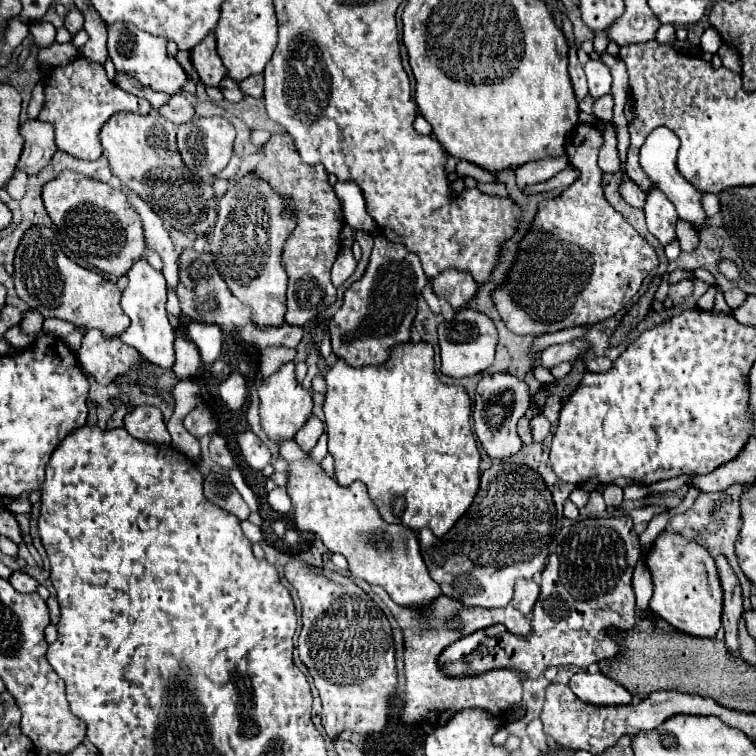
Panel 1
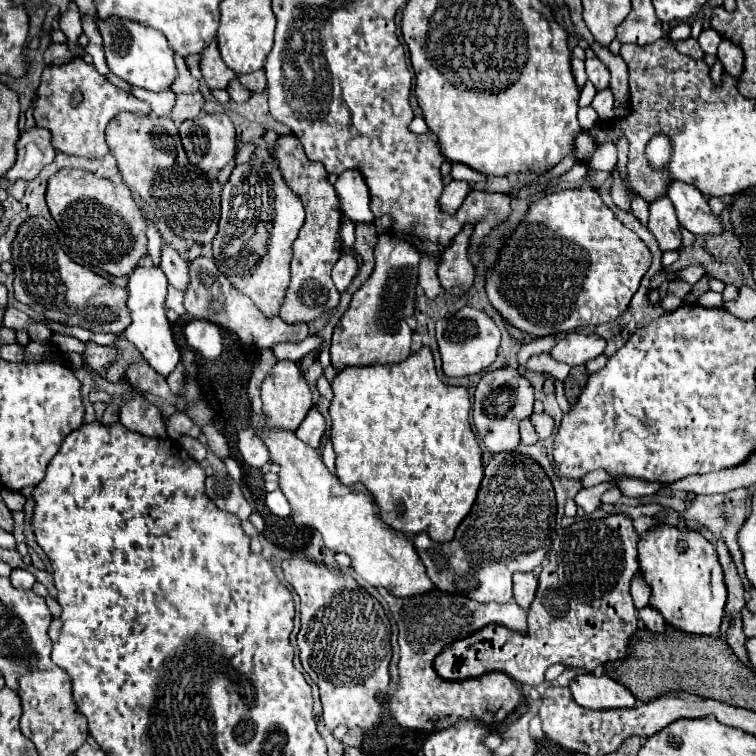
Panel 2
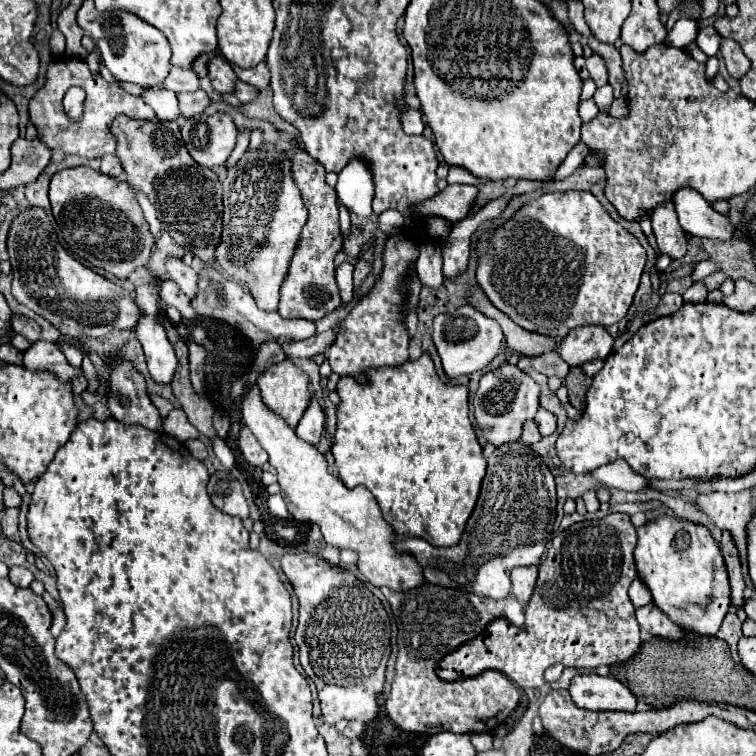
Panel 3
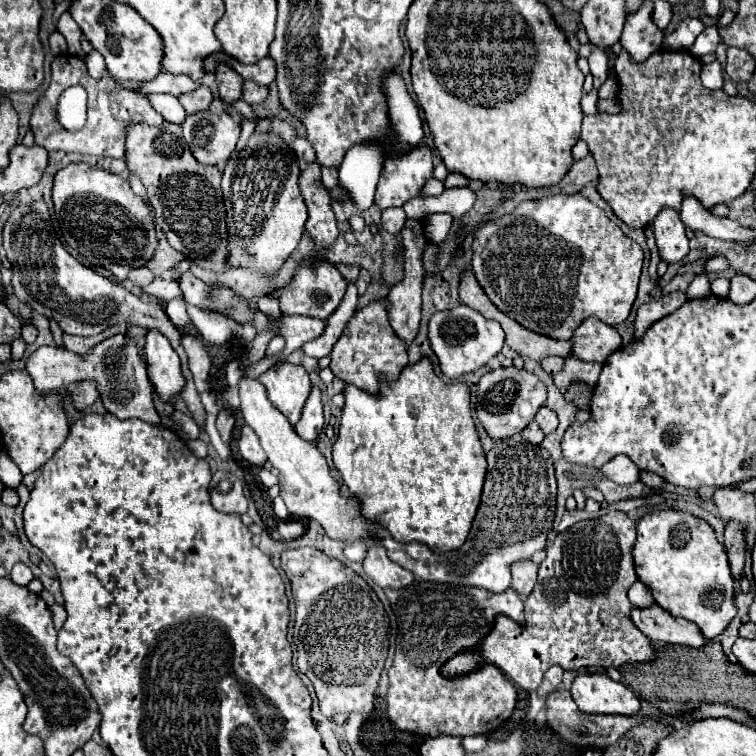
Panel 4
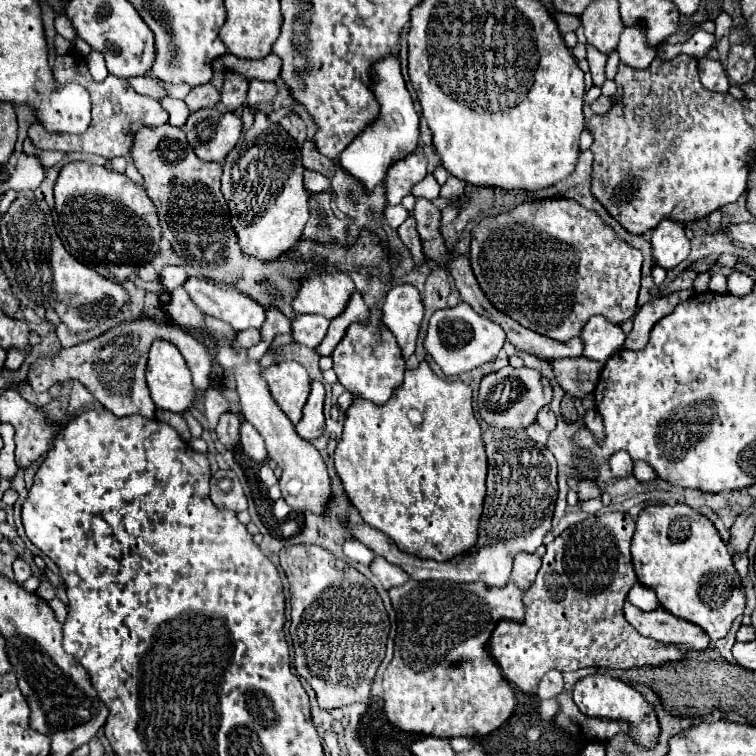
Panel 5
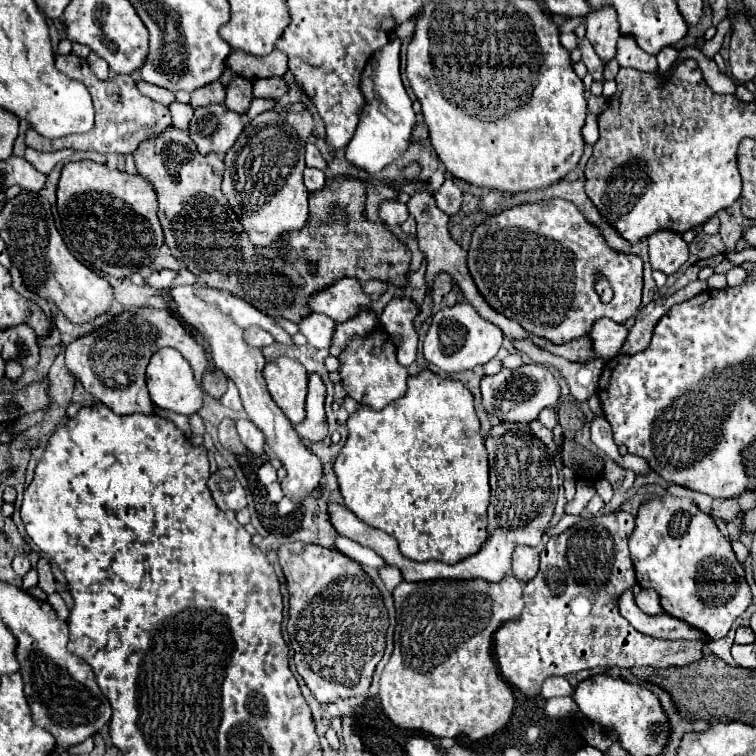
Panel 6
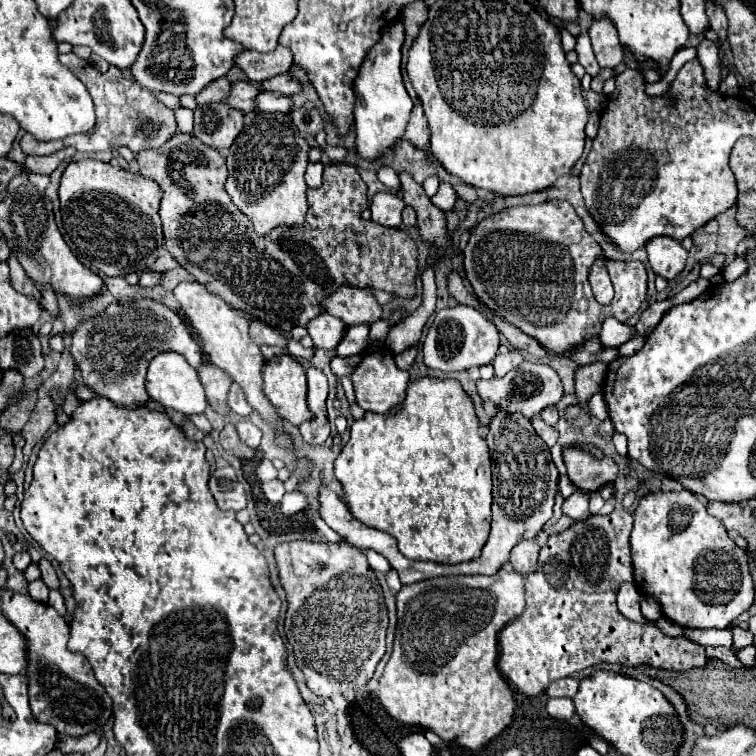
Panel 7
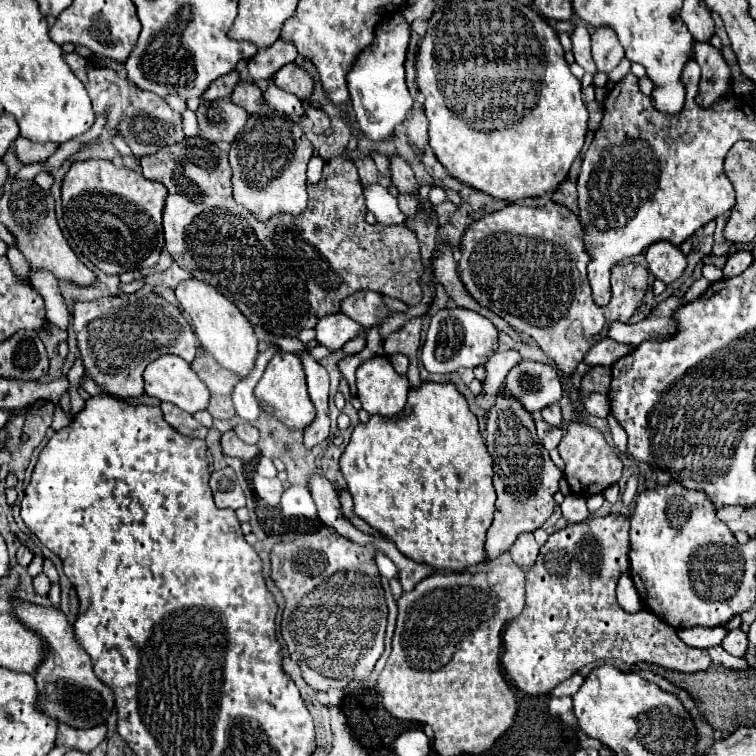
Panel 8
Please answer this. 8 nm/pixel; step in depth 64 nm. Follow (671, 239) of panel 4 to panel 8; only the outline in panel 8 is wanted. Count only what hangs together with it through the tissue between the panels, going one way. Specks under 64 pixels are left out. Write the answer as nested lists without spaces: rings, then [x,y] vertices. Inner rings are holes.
[[[654,242],[646,250],[646,260],[652,274],[666,284],[680,278],[686,268],[686,256],[682,254],[682,250],[668,242]]]

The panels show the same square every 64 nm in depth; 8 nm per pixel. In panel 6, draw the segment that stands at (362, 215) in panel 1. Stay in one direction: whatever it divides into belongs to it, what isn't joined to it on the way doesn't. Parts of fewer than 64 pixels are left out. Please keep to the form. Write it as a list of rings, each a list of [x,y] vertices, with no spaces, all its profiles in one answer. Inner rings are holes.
[[[392,36],[392,44],[388,44],[388,48],[376,52],[376,56],[372,56],[372,60],[366,64],[362,92],[368,104],[360,116],[360,128],[346,146],[346,160],[368,174],[378,174],[408,150],[416,124],[412,100],[400,78],[400,40],[396,36]]]

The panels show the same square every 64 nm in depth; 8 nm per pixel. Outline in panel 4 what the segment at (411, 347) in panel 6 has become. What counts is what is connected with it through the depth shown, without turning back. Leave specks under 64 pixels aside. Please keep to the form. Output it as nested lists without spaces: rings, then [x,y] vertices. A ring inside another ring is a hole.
[[[408,220],[406,226],[402,228],[400,236],[402,236],[402,244],[404,244],[404,280],[398,282],[396,286],[392,286],[392,290],[388,294],[388,312],[390,312],[390,324],[392,324],[394,332],[406,344],[412,344],[412,340],[418,332],[418,324],[420,324],[420,306],[422,306],[420,292],[422,292],[422,282],[424,282],[422,250],[426,244],[426,236],[424,236],[418,220]]]

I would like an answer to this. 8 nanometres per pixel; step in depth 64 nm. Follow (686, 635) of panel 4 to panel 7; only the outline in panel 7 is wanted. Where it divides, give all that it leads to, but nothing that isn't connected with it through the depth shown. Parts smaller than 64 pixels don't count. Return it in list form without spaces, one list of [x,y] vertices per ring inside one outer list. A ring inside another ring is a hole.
[[[622,584],[622,588],[618,590],[618,610],[622,616],[626,616],[636,624],[646,624],[646,622],[654,624],[640,612],[640,594],[634,584]],[[660,616],[660,618],[656,620],[656,624],[658,624],[658,628],[660,628],[666,636],[682,636],[682,634],[684,634],[684,628],[682,628],[682,626],[676,626],[672,620],[668,620],[668,618],[664,618],[664,616]]]

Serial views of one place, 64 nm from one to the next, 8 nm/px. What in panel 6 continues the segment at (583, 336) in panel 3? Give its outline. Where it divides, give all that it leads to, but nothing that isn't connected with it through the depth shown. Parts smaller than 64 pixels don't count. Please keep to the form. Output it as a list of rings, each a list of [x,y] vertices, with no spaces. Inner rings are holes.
[[[600,318],[592,324],[590,328],[590,340],[592,340],[592,350],[596,354],[596,358],[602,360],[610,360],[612,356],[616,356],[628,336],[628,330],[608,318]]]

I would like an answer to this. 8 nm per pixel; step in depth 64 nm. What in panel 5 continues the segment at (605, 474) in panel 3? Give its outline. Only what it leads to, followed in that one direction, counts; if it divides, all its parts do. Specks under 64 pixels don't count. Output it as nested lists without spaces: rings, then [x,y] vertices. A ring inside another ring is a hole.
[[[616,452],[608,460],[608,464],[610,464],[610,470],[612,470],[614,478],[626,478],[626,476],[630,476],[634,472],[634,462],[628,456],[628,452]]]

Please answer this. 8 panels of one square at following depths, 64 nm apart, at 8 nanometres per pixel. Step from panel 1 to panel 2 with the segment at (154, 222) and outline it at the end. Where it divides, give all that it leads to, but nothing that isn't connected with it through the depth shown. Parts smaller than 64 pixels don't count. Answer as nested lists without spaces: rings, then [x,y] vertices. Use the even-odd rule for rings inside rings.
[[[162,240],[162,262],[160,262],[160,268],[162,268],[162,272],[168,278],[168,282],[174,288],[178,288],[178,290],[186,288],[186,284],[188,284],[186,260],[176,250],[172,250],[172,246],[166,244],[164,240]]]

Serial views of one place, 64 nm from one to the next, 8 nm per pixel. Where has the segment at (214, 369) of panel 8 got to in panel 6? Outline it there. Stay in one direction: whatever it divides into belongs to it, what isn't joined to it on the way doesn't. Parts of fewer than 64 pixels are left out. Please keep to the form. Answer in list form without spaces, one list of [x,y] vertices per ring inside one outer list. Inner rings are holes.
[[[208,370],[208,372],[204,374],[202,388],[204,388],[204,392],[208,392],[212,398],[220,398],[220,396],[227,391],[227,382],[227,376],[222,374],[220,370]]]

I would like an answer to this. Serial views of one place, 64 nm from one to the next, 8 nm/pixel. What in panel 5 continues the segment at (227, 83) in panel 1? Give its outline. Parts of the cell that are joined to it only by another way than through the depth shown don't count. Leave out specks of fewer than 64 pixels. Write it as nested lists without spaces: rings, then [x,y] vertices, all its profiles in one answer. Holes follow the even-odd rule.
[[[250,80],[250,88],[248,88],[248,104],[250,106],[256,106],[260,102],[270,102],[274,96],[276,96],[274,82]]]

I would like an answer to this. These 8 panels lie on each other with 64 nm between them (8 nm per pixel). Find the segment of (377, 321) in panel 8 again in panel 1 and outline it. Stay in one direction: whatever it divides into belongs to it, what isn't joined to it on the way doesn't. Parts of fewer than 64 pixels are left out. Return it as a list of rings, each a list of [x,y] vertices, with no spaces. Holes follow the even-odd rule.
[[[286,132],[272,134],[270,140],[262,146],[262,154],[264,154],[262,162],[252,172],[258,176],[260,182],[268,182],[274,192],[280,192],[280,196],[288,204],[288,212],[292,212],[292,216],[296,218],[296,228],[286,238],[286,244],[282,248],[282,264],[288,274],[288,292],[286,292],[288,310],[286,310],[284,320],[292,326],[304,326],[310,320],[314,320],[318,314],[322,314],[336,298],[336,288],[330,282],[330,268],[338,256],[338,250],[342,248],[344,216],[340,212],[340,218],[338,218],[338,198],[336,198],[332,186],[328,184],[328,174],[326,174],[324,166],[322,164],[316,164],[316,166],[302,164],[302,160],[296,156],[292,138]]]

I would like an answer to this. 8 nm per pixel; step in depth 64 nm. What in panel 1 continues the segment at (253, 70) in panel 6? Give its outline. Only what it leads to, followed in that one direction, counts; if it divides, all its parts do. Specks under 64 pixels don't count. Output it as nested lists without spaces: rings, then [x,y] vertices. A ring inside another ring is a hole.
[[[256,74],[256,76],[246,78],[244,82],[240,82],[240,90],[242,90],[246,96],[262,98],[262,90],[264,90],[264,76],[262,76],[262,74]]]

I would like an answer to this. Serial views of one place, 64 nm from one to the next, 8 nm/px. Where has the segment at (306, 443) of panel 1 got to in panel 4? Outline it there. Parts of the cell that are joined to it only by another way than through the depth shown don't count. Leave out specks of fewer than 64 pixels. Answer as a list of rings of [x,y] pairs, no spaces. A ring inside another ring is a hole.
[[[312,388],[308,400],[306,400],[306,406],[302,410],[302,418],[300,422],[294,426],[298,436],[308,440],[308,442],[316,442],[322,428],[324,428],[324,414],[322,414],[322,402],[320,402],[320,388]]]

